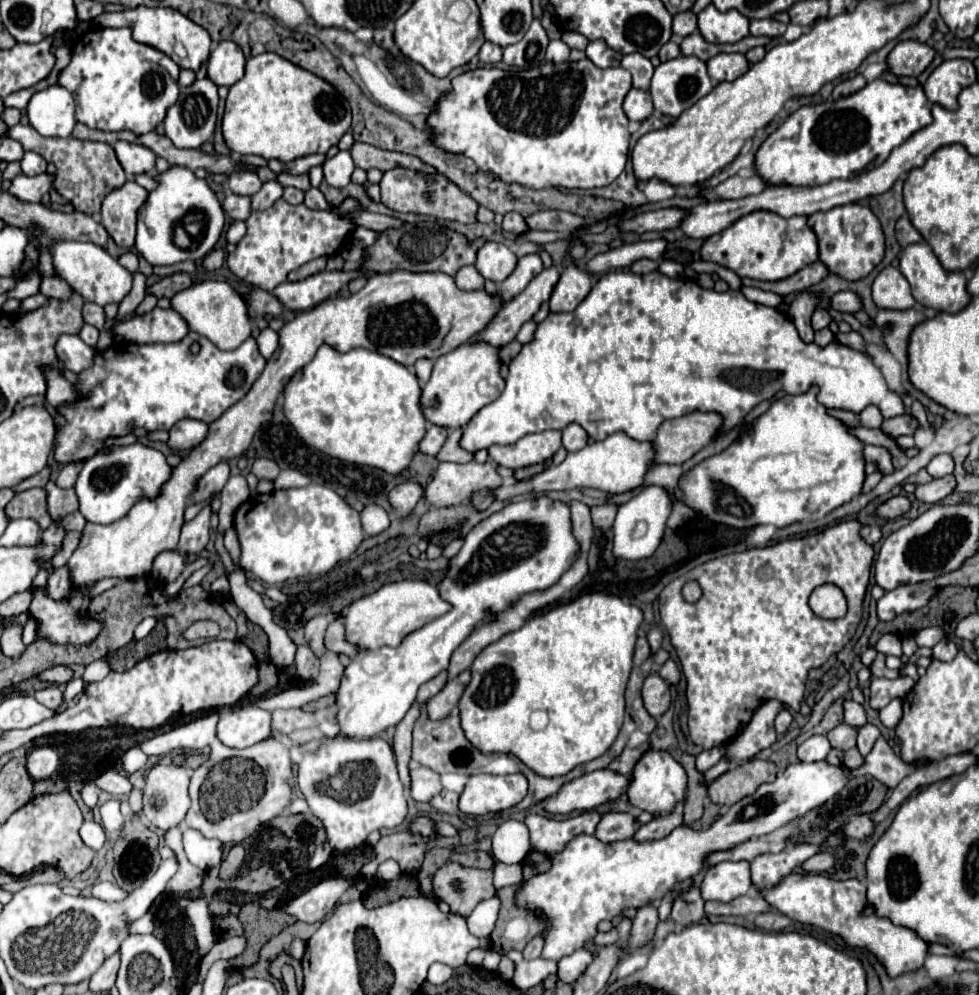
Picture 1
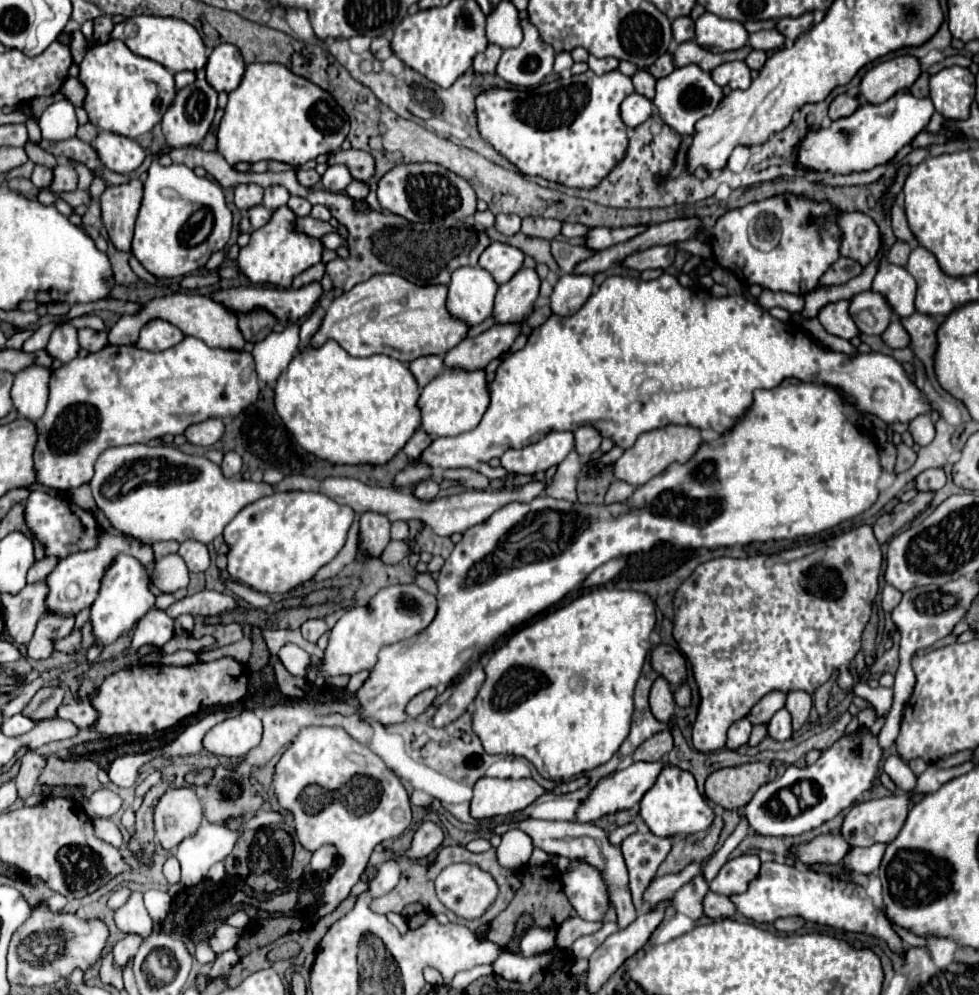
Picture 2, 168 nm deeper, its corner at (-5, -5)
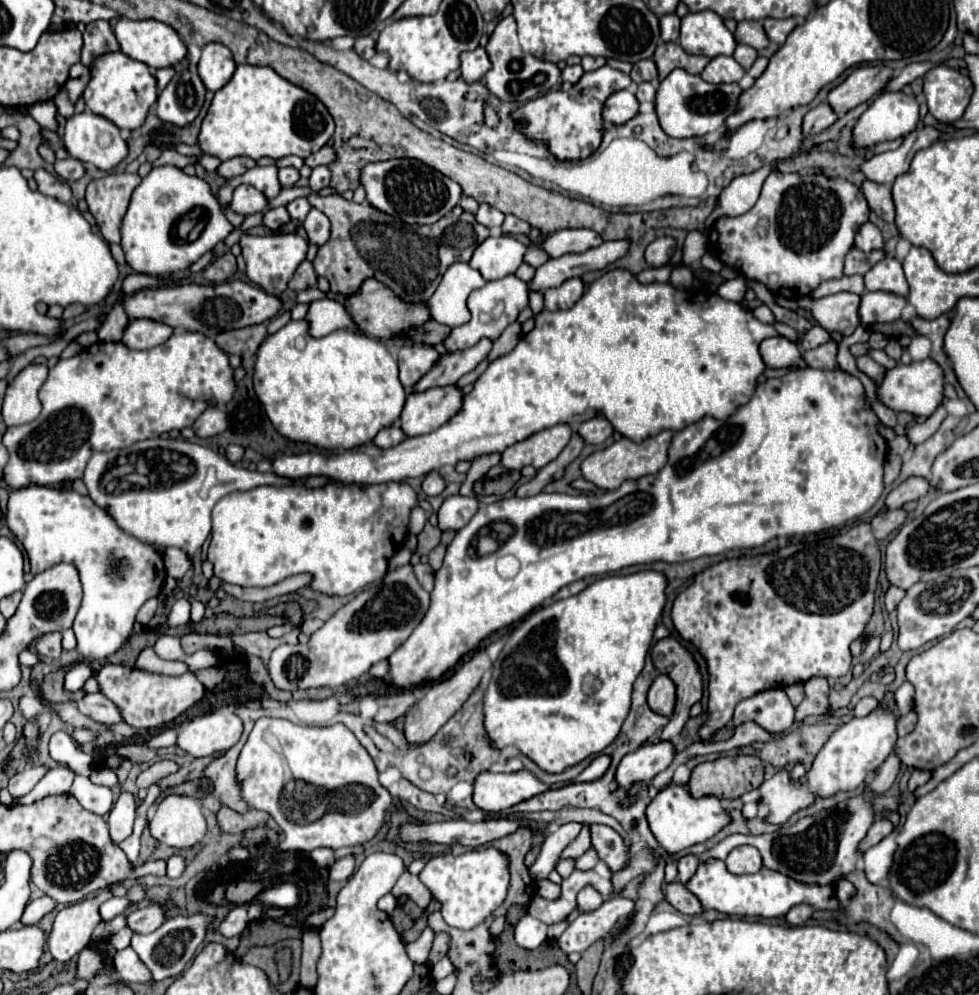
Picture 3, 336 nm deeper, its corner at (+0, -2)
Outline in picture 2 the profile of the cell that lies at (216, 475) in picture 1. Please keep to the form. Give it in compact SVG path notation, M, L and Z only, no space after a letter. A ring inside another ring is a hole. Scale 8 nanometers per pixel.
M228 451L228 453L224 455L224 461L220 463L220 469L222 469L222 473L226 473L226 477L236 477L236 475L240 475L240 469L242 469L242 459L240 459L240 455L234 453L234 451Z

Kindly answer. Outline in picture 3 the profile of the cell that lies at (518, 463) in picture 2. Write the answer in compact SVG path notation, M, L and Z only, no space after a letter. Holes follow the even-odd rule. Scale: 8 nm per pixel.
M557 424L545 428L509 446L501 454L501 464L509 470L521 470L525 466L533 466L535 470L541 470L543 466L547 466L551 460L559 456L559 452L567 446L569 438L571 438L569 424Z

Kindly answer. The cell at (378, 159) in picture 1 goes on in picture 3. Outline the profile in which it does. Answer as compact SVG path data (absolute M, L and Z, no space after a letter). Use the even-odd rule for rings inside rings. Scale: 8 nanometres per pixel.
M323 146L319 152L315 152L315 154L311 154L309 158L305 158L305 164L307 164L309 168L315 168L315 166L321 166L321 164L329 164L329 162L333 162L333 160L335 160L333 148L331 148L331 146Z

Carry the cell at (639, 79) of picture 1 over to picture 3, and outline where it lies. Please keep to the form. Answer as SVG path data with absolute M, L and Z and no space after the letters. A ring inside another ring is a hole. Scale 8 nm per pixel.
M643 82L643 84L639 84L637 90L635 90L635 98L637 98L639 102L655 100L655 92L657 92L655 84L651 84L651 82Z

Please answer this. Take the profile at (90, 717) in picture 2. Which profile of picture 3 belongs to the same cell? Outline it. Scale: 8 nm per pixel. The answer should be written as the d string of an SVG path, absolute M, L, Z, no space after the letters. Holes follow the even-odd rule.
M87 694L77 704L85 716L89 716L97 722L117 724L123 720L117 706L113 706L113 702L109 702L109 698L105 698L103 694Z

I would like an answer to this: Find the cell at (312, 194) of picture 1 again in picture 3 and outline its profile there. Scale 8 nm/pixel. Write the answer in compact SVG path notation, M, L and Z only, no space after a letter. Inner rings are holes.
M311 208L307 218L303 220L303 228L309 236L309 244L321 246L330 238L330 221L321 210Z

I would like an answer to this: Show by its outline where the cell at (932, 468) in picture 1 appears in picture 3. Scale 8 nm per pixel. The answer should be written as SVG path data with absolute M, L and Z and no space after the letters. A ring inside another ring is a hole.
M909 478L903 484L899 484L895 490L891 490L885 498L885 506L889 510L897 510L907 502L919 500L929 492L929 482L925 478Z

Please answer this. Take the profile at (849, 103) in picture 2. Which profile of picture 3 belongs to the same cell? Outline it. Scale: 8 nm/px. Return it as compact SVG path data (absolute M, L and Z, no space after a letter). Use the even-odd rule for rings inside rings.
M827 102L819 104L817 108L809 110L803 118L803 134L809 136L809 134L819 134L823 132L825 128L829 128L833 122L837 120L837 114L831 110L831 106Z

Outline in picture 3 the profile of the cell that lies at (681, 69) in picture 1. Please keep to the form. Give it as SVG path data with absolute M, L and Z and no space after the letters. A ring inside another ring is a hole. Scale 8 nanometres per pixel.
M677 68L659 84L655 110L665 134L671 138L695 138L723 126L725 118L739 110L741 94L743 88L739 84L707 84L701 76L693 76Z

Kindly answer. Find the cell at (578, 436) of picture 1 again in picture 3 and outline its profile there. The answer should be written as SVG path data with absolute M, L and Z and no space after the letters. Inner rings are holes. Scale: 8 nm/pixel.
M597 416L597 418L591 418L591 420L583 422L577 432L583 436L585 442L601 444L601 442L605 442L613 434L613 426L611 426L611 422L607 418Z

